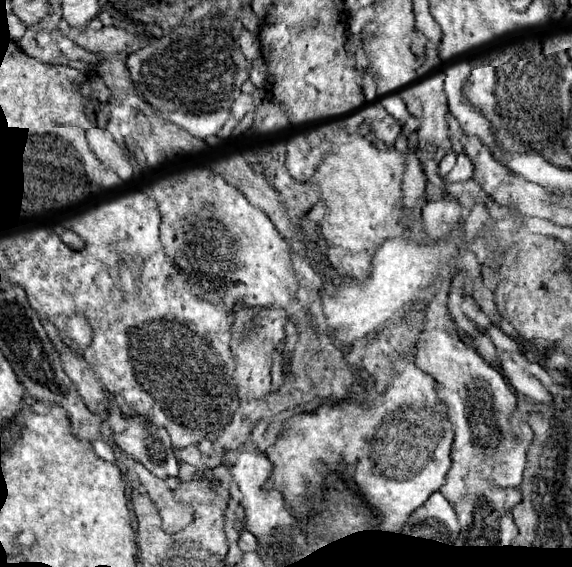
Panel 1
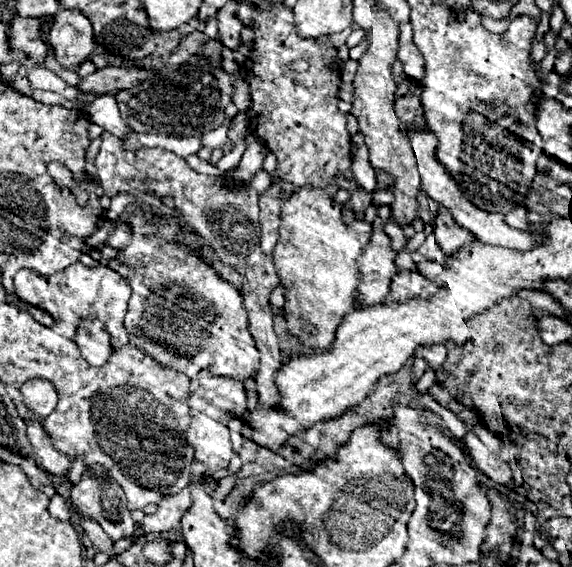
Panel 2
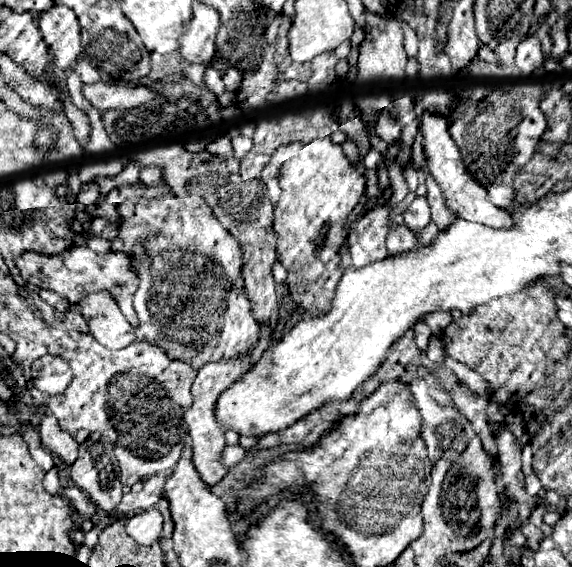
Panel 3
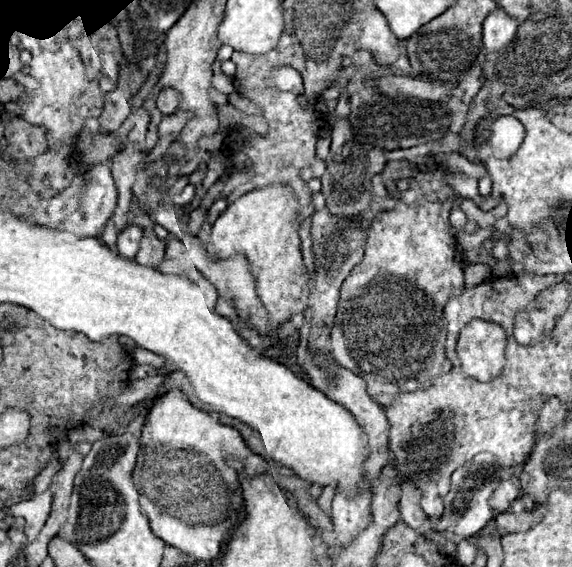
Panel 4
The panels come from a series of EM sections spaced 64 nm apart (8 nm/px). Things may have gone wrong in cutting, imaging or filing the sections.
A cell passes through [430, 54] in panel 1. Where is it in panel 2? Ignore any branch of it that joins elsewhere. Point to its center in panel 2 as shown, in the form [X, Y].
[408, 109]

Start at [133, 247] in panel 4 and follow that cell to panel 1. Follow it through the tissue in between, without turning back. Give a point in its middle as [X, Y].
[464, 169]

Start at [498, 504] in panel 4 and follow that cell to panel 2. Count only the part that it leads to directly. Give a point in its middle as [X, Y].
[50, 460]

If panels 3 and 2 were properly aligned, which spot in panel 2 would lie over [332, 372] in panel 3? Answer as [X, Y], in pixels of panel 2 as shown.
[325, 400]

